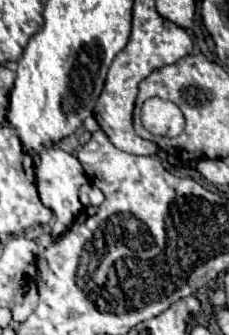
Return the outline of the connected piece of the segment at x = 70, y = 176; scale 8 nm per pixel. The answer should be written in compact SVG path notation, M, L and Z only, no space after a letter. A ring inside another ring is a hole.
M47 147L39 153L39 165L37 165L37 189L39 189L39 197L43 201L45 207L49 207L57 219L63 219L63 223L71 225L73 219L79 215L79 211L83 209L81 201L79 201L79 187L87 181L85 171L79 163L79 159L59 147Z

